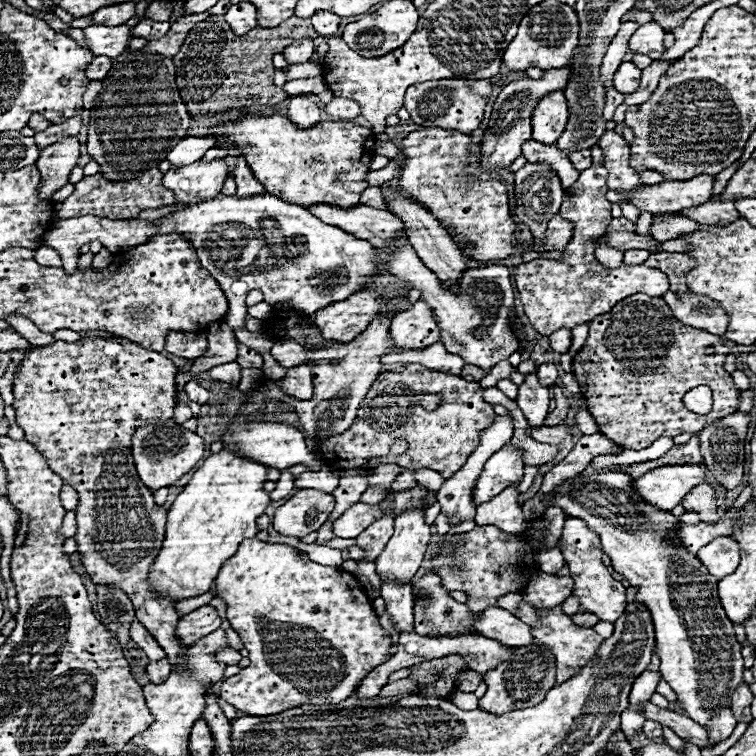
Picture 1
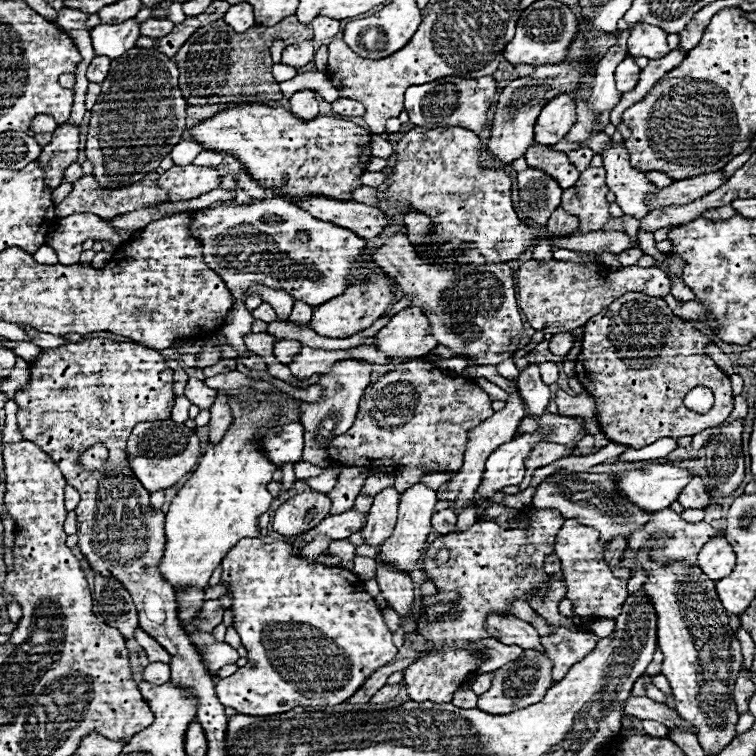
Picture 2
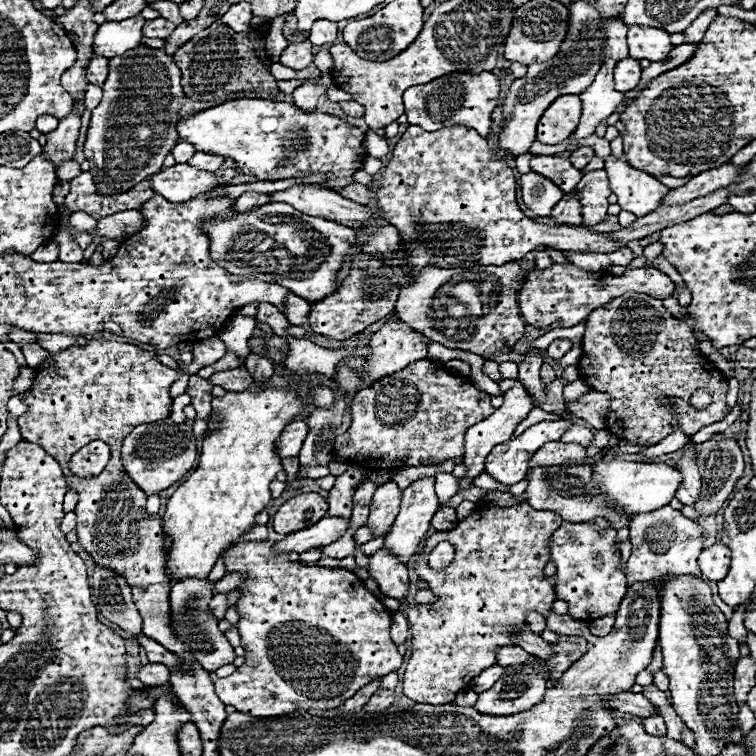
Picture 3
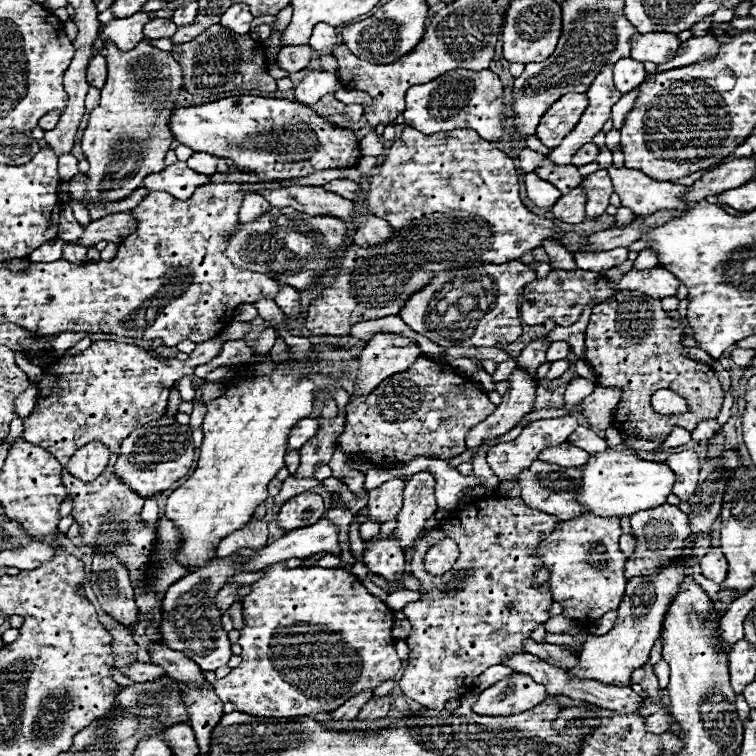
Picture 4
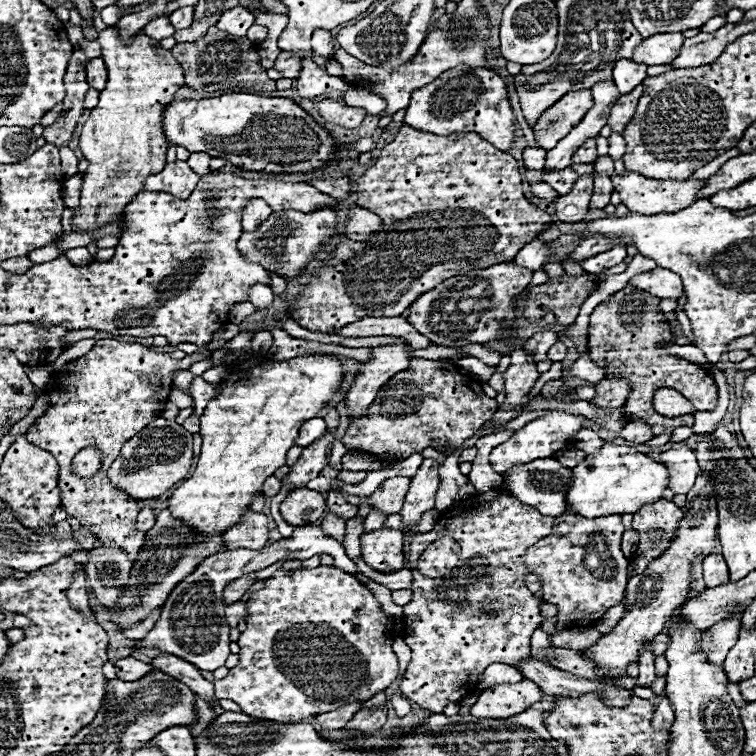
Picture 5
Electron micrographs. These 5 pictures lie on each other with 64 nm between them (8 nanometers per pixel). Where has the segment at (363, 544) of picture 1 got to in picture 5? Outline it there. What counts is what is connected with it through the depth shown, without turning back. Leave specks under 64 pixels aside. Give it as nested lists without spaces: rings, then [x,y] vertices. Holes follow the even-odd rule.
[[[394,476],[382,482],[382,486],[370,494],[370,506],[386,516],[398,514],[402,510],[404,496],[408,492],[410,478],[404,476]]]

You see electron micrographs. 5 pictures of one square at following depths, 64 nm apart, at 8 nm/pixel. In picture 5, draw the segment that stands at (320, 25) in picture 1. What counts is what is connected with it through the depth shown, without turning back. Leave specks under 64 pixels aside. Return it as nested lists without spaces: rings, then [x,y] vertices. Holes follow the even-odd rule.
[[[318,30],[312,34],[312,52],[322,58],[332,58],[334,54],[334,38],[330,30]]]

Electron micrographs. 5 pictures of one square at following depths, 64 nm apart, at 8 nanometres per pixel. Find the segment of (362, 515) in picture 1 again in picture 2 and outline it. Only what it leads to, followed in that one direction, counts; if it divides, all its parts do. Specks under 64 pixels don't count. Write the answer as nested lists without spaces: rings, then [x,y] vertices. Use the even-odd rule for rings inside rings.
[[[348,510],[348,512],[344,512],[344,514],[336,514],[336,516],[328,516],[326,520],[322,520],[314,530],[310,530],[310,532],[304,532],[304,534],[300,534],[300,536],[296,536],[296,538],[292,538],[292,540],[298,540],[298,538],[316,538],[316,536],[320,536],[320,534],[326,534],[326,536],[330,536],[332,540],[342,540],[342,538],[348,538],[348,536],[352,536],[354,532],[358,532],[358,530],[362,530],[364,528],[364,522],[366,522],[366,514],[362,514],[362,512],[358,512],[358,510]]]

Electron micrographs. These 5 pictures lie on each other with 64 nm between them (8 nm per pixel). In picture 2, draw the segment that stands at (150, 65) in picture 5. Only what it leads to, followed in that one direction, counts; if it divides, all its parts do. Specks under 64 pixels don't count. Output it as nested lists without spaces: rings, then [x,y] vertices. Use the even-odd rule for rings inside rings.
[[[133,47],[124,52],[120,58],[112,60],[112,66],[110,66],[110,72],[106,76],[106,80],[102,82],[102,94],[100,94],[100,100],[98,104],[92,108],[92,120],[90,120],[90,130],[88,130],[88,140],[86,140],[86,156],[88,160],[94,164],[94,176],[96,180],[100,182],[102,188],[122,188],[122,186],[128,186],[132,182],[138,182],[142,180],[148,172],[156,170],[160,166],[160,162],[172,152],[172,146],[176,142],[182,140],[182,134],[186,130],[186,100],[182,98],[180,94],[180,88],[178,88],[178,67],[173,59],[170,59],[162,53],[156,52],[152,48],[138,48]]]

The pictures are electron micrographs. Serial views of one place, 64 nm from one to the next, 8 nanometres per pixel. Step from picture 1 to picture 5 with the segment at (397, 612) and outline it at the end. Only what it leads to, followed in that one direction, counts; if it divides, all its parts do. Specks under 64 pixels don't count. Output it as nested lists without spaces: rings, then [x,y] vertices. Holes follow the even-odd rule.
[[[374,530],[360,536],[362,560],[376,572],[398,572],[404,568],[404,536],[400,530]]]

